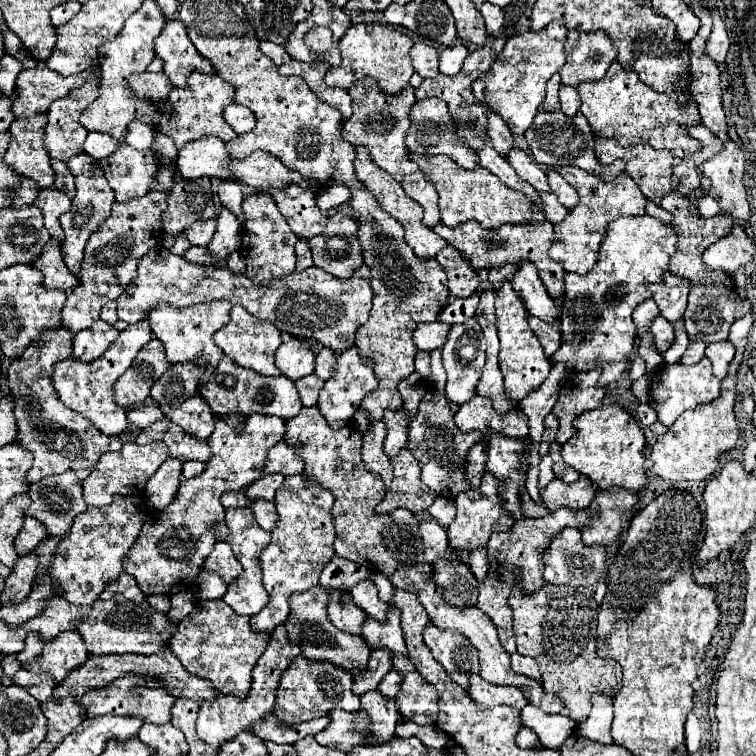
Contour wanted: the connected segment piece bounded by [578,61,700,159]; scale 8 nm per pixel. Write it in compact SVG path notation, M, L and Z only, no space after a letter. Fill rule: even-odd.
M614 61L608 67L604 79L580 83L578 93L582 97L580 111L588 119L592 131L600 137L612 137L622 145L646 143L654 149L668 149L680 159L700 151L700 141L688 135L688 129L692 125L700 125L698 105L678 87L676 101L666 93L652 91L646 83L638 79L636 71L628 71L618 61Z

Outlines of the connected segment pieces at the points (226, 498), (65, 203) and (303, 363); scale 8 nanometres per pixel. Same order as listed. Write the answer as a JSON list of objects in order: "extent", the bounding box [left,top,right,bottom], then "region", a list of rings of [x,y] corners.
[{"extent":[222,491,248,509],"region":[[[228,491],[228,493],[222,495],[222,505],[226,509],[230,509],[230,507],[244,507],[246,503],[248,503],[248,499],[246,499],[244,491]]]},{"extent":[34,189,70,239],"region":[[[42,189],[34,201],[34,205],[42,211],[44,215],[44,227],[48,229],[48,233],[56,239],[64,239],[64,233],[62,233],[62,227],[60,227],[60,221],[58,217],[70,209],[70,199],[56,191],[56,189]]]},{"extent":[276,339,314,381],"region":[[[290,339],[290,341],[284,341],[278,351],[276,351],[276,367],[286,375],[290,377],[292,381],[300,379],[300,377],[306,377],[314,371],[314,353],[308,345],[296,341],[296,339]]]}]

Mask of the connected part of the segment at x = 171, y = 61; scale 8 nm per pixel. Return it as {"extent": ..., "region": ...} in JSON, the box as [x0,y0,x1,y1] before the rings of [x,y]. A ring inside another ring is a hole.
{"extent":[156,19,216,87],"region":[[[180,19],[168,21],[162,29],[162,33],[156,37],[156,55],[164,61],[164,73],[172,81],[174,87],[186,87],[190,73],[206,73],[214,75],[216,69],[212,69],[210,61],[204,61],[200,53],[196,53],[196,47],[186,37],[184,23]]]}

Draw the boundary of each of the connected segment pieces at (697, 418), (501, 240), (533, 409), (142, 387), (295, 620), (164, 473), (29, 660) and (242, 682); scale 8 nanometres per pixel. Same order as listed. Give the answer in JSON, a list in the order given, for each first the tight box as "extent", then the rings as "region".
[{"extent":[650,313,754,483],"region":[[[746,313],[744,317],[736,319],[730,327],[730,335],[728,341],[736,347],[736,357],[730,363],[730,371],[728,377],[722,381],[722,393],[716,401],[710,401],[706,405],[700,405],[692,411],[684,411],[674,425],[668,427],[668,431],[656,439],[656,443],[652,445],[650,451],[650,475],[660,477],[668,483],[678,483],[678,481],[702,481],[704,477],[712,475],[718,469],[718,453],[724,453],[732,447],[736,447],[736,439],[738,439],[738,425],[736,425],[736,417],[734,417],[734,385],[736,385],[736,371],[742,363],[744,357],[744,349],[746,349],[746,341],[750,335],[750,329],[754,325],[754,313]]]},{"extent":[434,221,564,299],"region":[[[466,221],[456,227],[446,227],[444,223],[438,223],[434,227],[434,233],[438,233],[442,239],[448,241],[454,249],[464,253],[464,259],[470,261],[474,269],[490,269],[500,263],[520,263],[524,259],[532,261],[538,267],[538,275],[552,299],[558,299],[564,293],[564,267],[558,265],[548,257],[548,249],[554,241],[554,225],[550,221],[542,223],[526,223],[526,225],[502,225],[498,229],[484,229],[478,221]]]},{"extent":[520,365,564,443],"region":[[[552,365],[548,379],[540,385],[540,389],[532,391],[524,401],[520,401],[520,409],[528,415],[529,439],[540,443],[544,433],[544,417],[552,411],[552,405],[560,393],[560,383],[564,383],[564,365]]]},{"extent":[116,339,170,409],"region":[[[158,339],[148,341],[136,355],[128,371],[116,381],[116,403],[124,409],[134,409],[146,401],[152,385],[166,373],[170,363],[164,355],[164,345]]]},{"extent":[284,587,370,677],"region":[[[312,587],[306,593],[294,593],[290,597],[290,619],[284,621],[286,629],[288,629],[288,639],[296,645],[300,645],[302,655],[310,661],[328,661],[336,667],[346,669],[352,677],[356,673],[360,673],[360,669],[364,669],[364,665],[368,665],[368,657],[370,657],[370,647],[366,645],[366,641],[360,635],[350,635],[344,633],[340,629],[336,629],[328,615],[326,615],[326,605],[328,605],[328,587]]]},{"extent":[146,457,182,511],"region":[[[168,457],[160,465],[160,469],[152,475],[152,479],[148,479],[146,497],[156,511],[166,509],[168,501],[174,501],[176,491],[180,487],[180,475],[182,475],[182,463],[174,457]]]},{"extent":[16,631,88,683],"region":[[[64,631],[50,643],[42,643],[36,633],[26,637],[26,647],[16,655],[28,671],[48,671],[56,683],[64,681],[70,671],[88,659],[84,639],[78,631]]]},{"extent":[170,599,272,699],"region":[[[222,599],[196,601],[194,611],[184,621],[180,621],[178,631],[170,639],[170,649],[186,671],[210,681],[218,693],[230,693],[238,699],[244,699],[250,693],[252,669],[260,653],[264,653],[270,635],[272,633],[268,631],[254,631],[250,617],[238,615]]]}]

